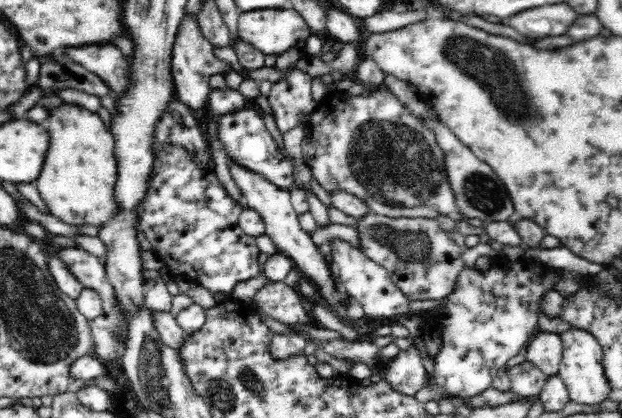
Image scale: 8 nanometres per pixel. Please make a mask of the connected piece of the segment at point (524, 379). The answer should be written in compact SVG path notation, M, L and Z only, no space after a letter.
M529 361L518 364L508 373L511 379L511 391L520 397L539 396L549 380L547 374Z

